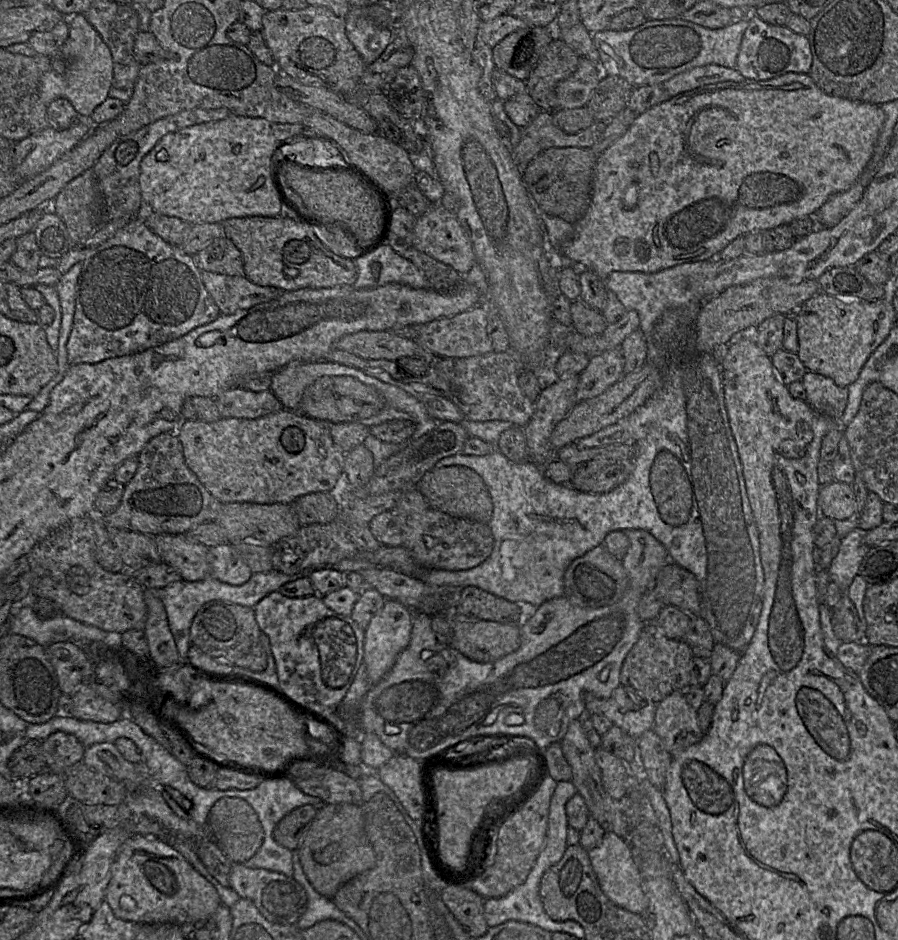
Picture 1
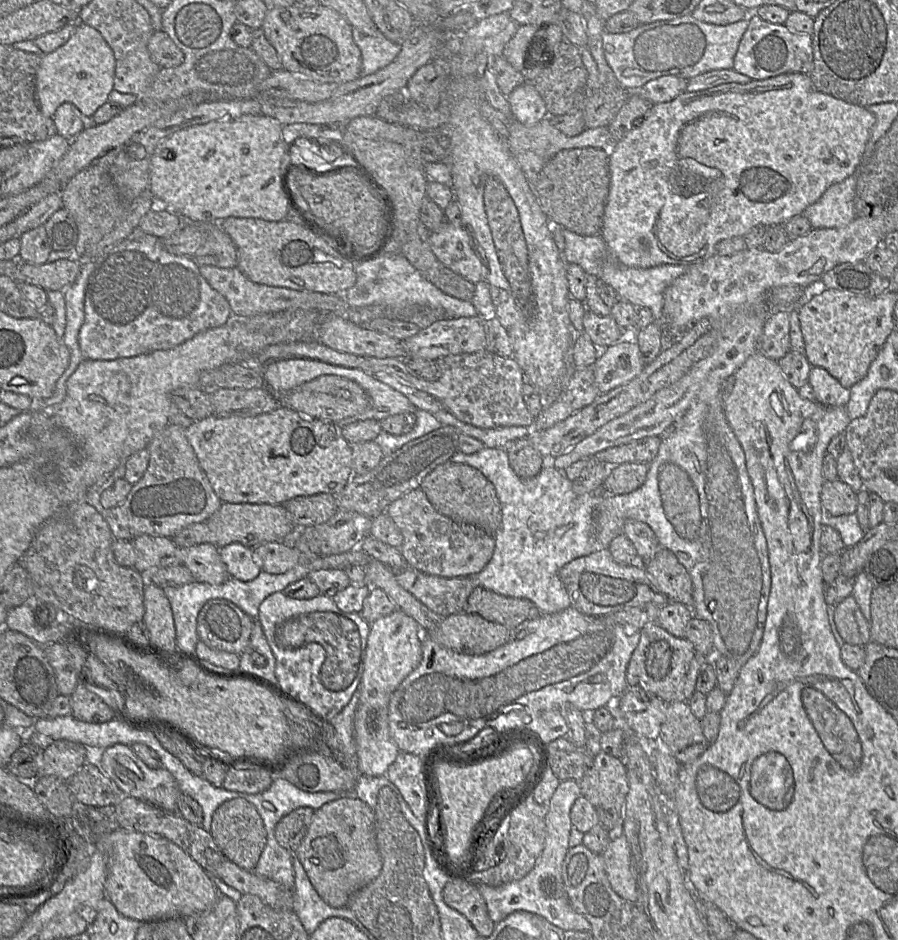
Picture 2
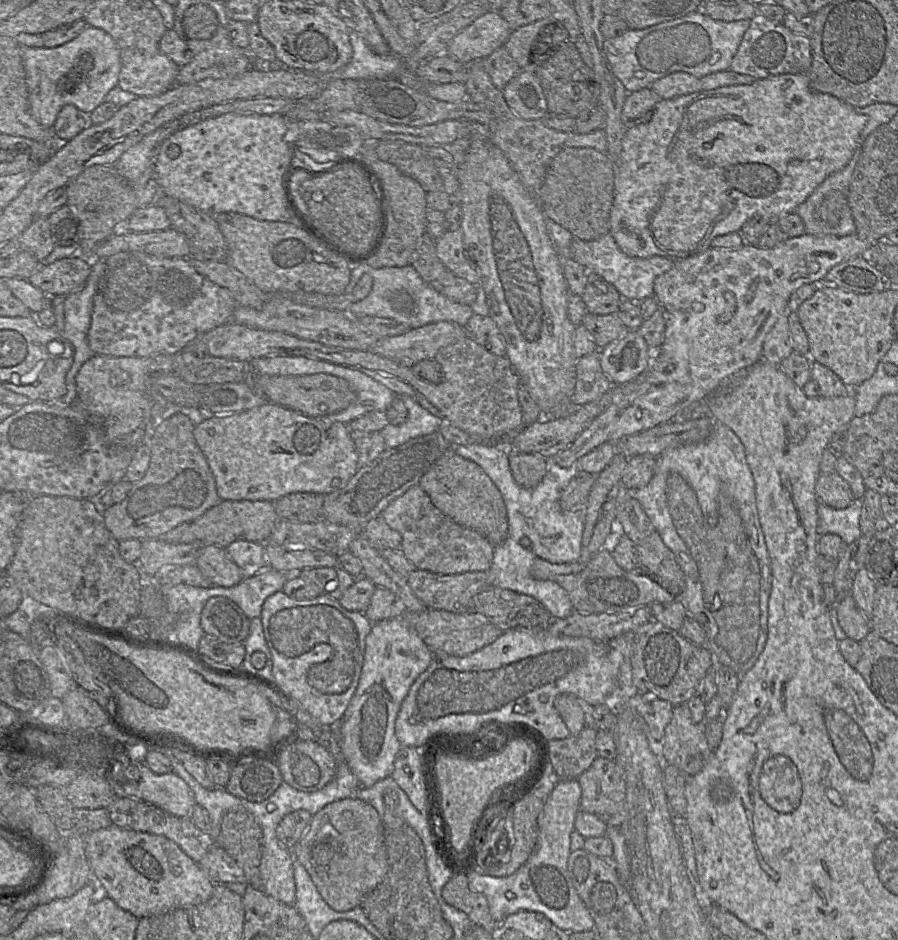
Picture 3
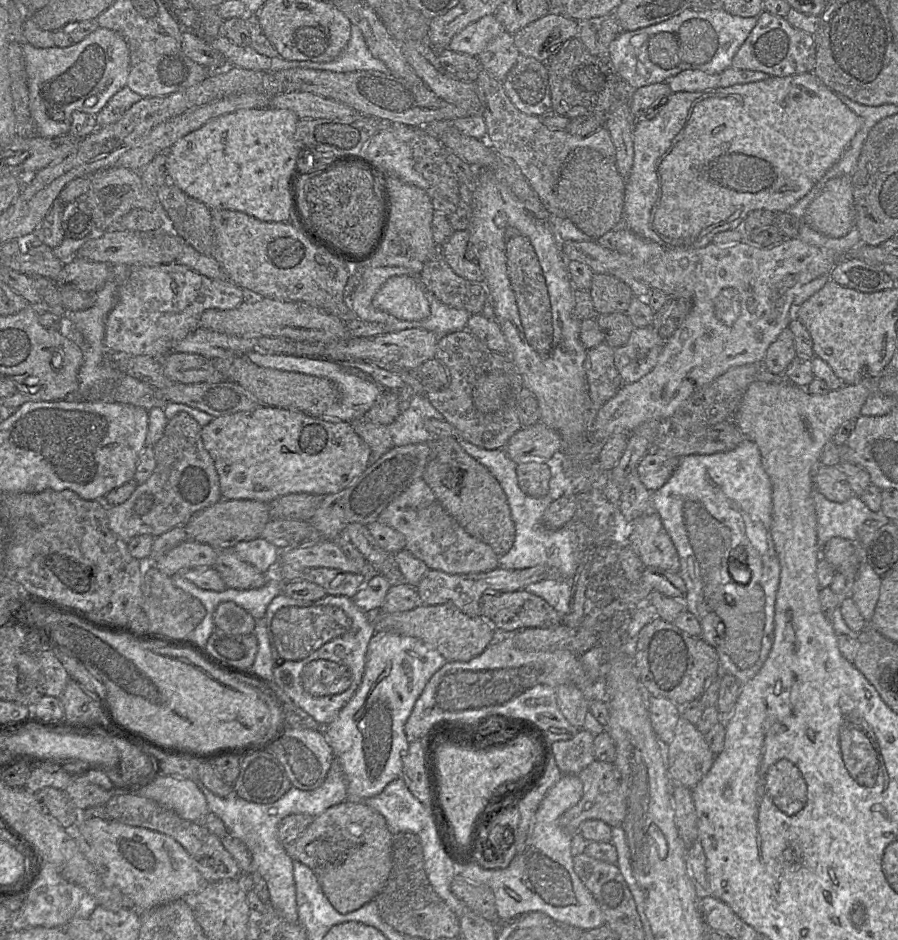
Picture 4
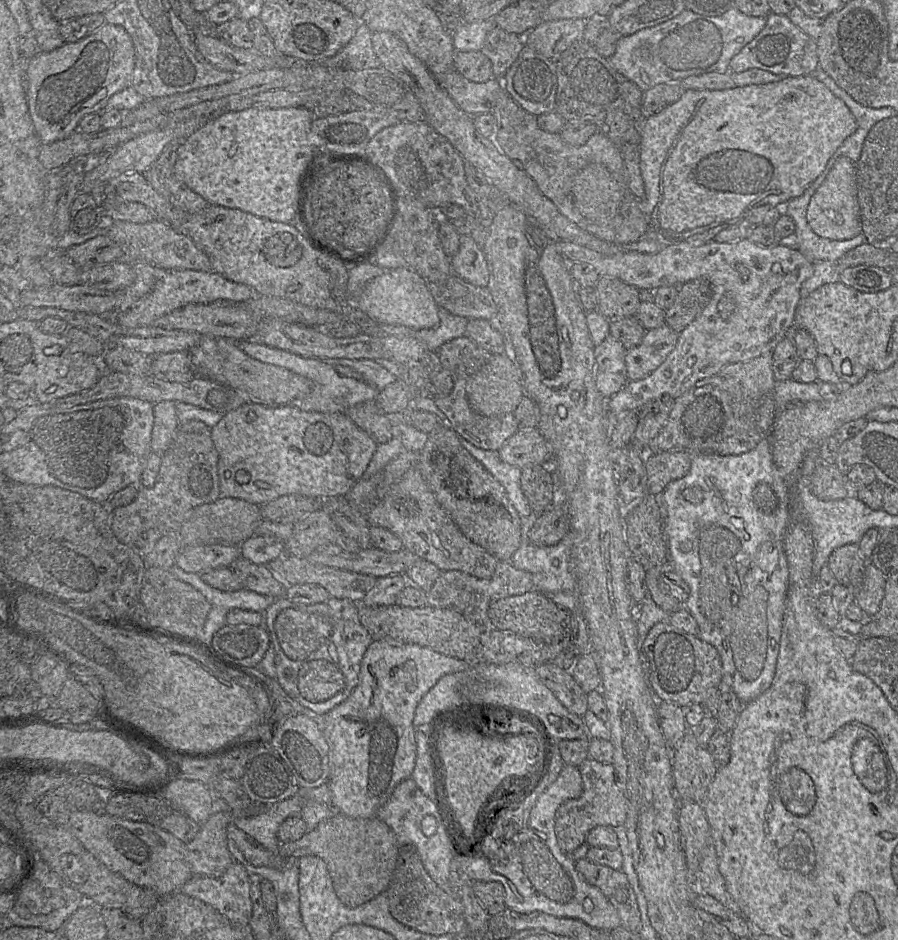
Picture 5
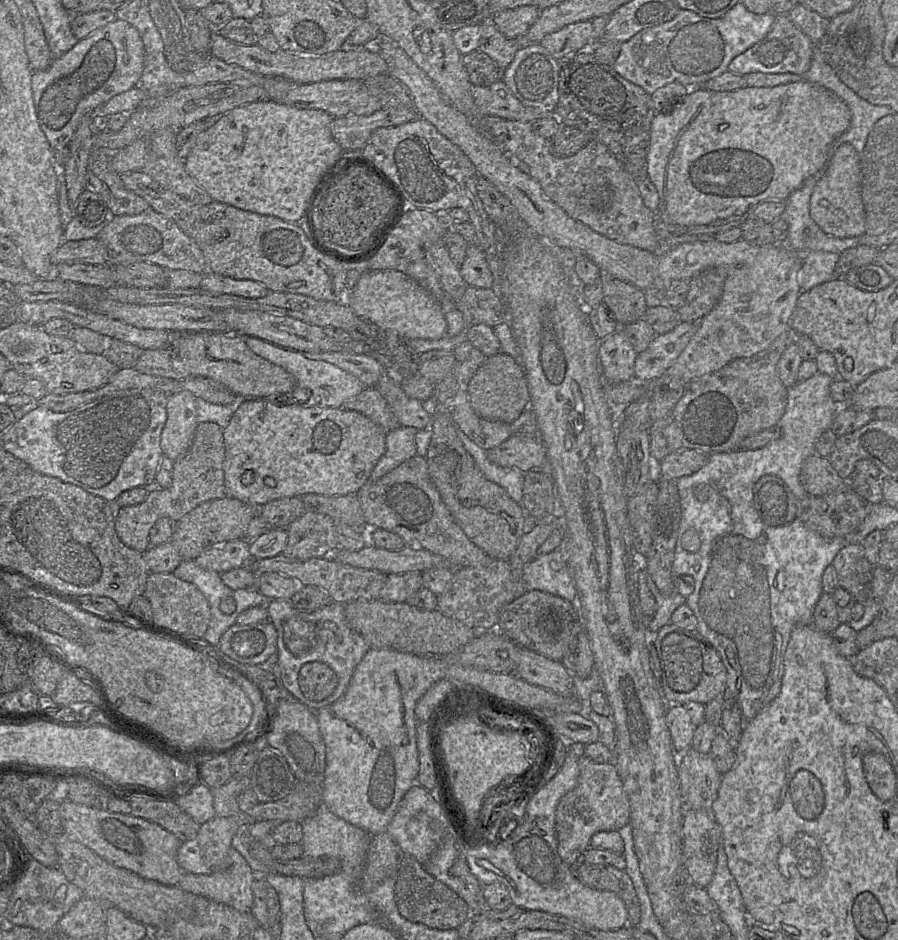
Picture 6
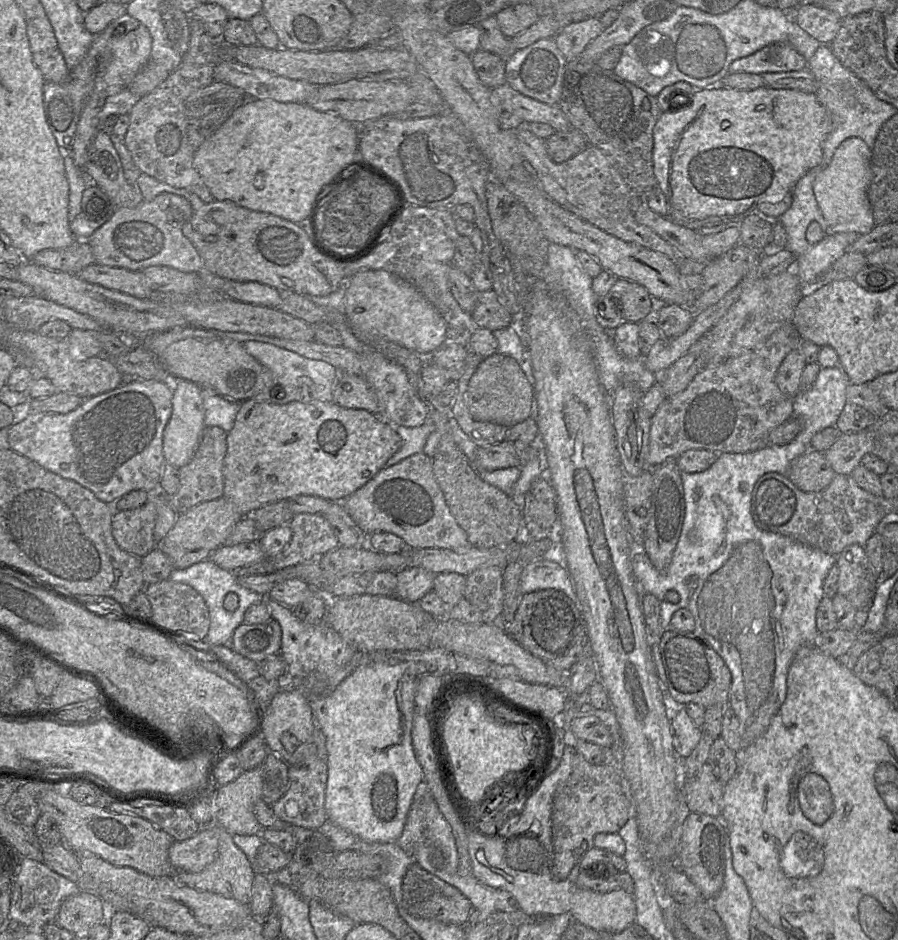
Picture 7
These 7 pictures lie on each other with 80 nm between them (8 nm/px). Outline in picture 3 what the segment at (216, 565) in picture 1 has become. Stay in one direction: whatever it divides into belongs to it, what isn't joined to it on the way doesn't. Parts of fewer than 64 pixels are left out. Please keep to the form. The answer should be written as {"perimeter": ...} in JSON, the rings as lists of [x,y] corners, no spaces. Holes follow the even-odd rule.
{"perimeter":[[[235,541],[225,548],[229,558],[241,569],[244,578],[268,568],[263,543]]]}

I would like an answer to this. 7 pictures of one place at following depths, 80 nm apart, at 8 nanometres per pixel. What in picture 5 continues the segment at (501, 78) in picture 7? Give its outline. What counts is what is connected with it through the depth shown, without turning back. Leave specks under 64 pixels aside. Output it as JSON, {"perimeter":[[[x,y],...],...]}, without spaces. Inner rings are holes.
{"perimeter":[[[455,51],[453,67],[465,79],[475,83],[486,82],[494,77],[492,63],[481,51]]]}

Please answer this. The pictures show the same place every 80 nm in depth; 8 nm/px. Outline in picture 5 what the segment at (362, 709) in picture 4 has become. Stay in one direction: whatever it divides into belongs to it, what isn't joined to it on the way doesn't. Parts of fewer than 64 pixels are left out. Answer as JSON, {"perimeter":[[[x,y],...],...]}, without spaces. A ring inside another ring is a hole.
{"perimeter":[[[373,640],[361,661],[359,679],[350,695],[323,716],[318,717],[328,744],[331,807],[347,817],[364,819],[376,817],[377,810],[391,796],[394,788],[409,778],[416,758],[413,717],[422,697],[447,674],[462,672],[472,662],[445,656],[417,644]]]}

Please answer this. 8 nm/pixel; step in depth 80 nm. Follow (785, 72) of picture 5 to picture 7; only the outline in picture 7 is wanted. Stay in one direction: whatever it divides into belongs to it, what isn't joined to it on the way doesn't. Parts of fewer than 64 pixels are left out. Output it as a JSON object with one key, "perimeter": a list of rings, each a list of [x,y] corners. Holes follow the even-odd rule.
{"perimeter":[[[776,42],[735,60],[729,67],[729,73],[764,74],[799,71],[806,67],[807,60],[791,44]]]}

